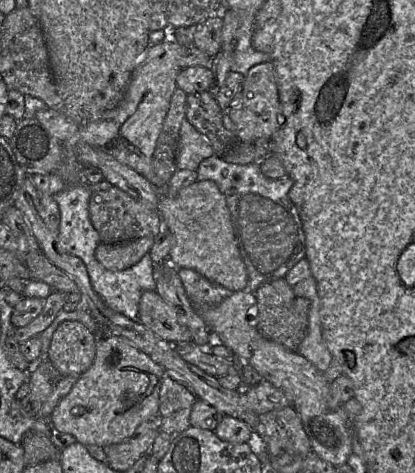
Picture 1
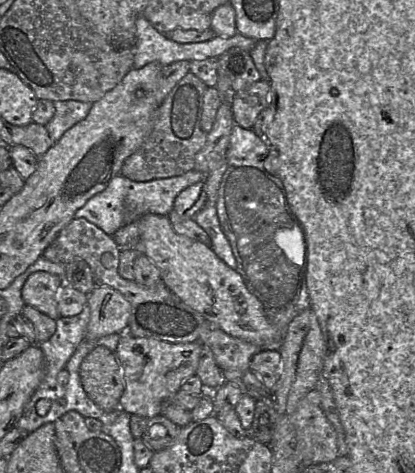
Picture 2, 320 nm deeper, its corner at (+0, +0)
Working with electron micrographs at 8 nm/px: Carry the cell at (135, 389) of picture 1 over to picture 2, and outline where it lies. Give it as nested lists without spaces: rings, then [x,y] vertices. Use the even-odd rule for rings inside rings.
[[[127,331],[119,335],[121,338],[114,353],[125,380],[119,408],[131,415],[149,418],[162,414],[179,427],[193,422],[190,411],[175,405],[164,406],[164,402],[176,394],[188,378],[196,375],[203,345],[200,342],[173,344],[152,338],[134,337]]]

